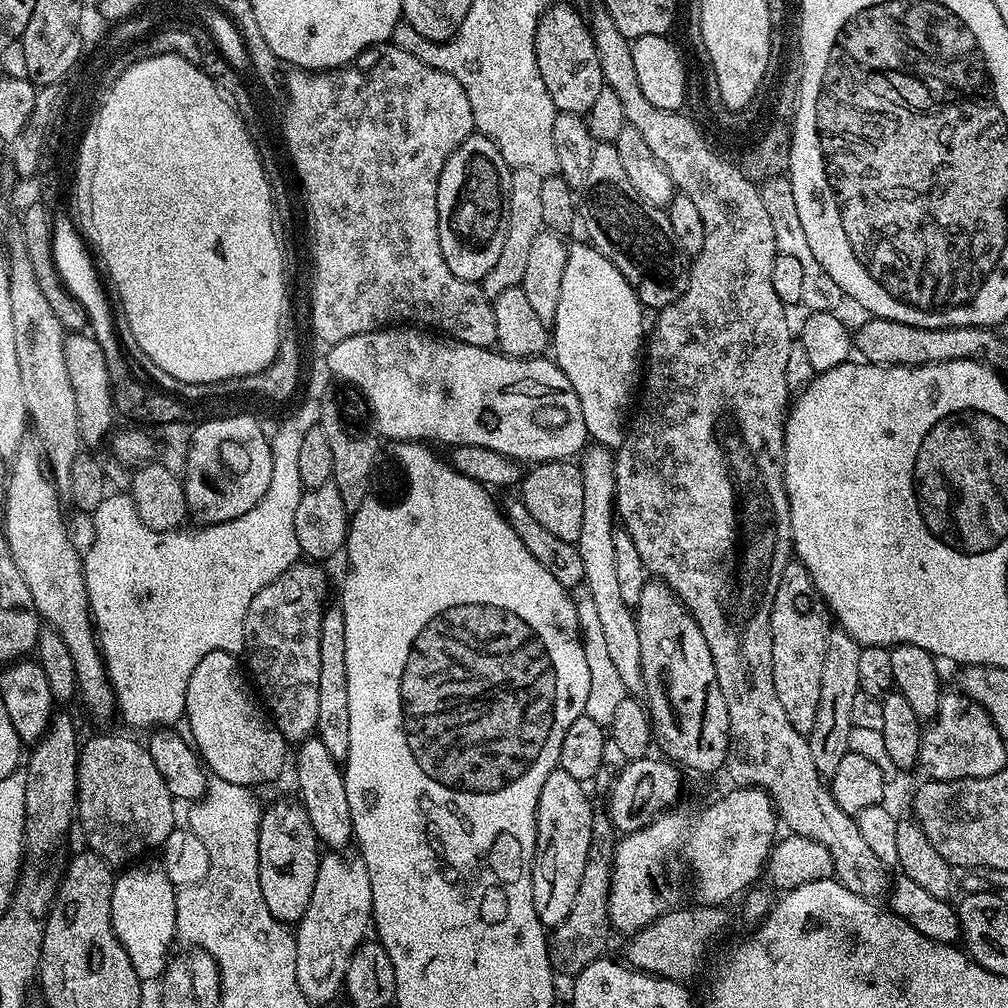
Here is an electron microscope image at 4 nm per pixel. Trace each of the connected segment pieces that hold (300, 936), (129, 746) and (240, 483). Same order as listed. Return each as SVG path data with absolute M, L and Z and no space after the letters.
M328 852L321 857L314 892L304 916L294 928L298 986L313 1006L328 1004L341 995L347 966L370 932L372 891L368 868L357 857L349 859L344 855Z
M92 736L78 748L75 815L87 847L106 863L124 866L147 848L159 849L177 827L177 801L166 790L147 747L128 736Z
M222 416L193 427L188 465L182 473L188 511L205 525L221 524L246 514L270 486L272 445L269 433L264 433L263 426L252 416Z

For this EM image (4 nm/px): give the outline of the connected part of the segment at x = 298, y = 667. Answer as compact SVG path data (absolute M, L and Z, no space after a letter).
M316 562L293 564L278 578L274 578L270 586L254 594L254 602L250 602L250 610L244 623L244 646L246 657L248 656L246 668L250 673L251 683L262 697L263 707L272 723L288 742L309 739L315 733L318 722L319 630L322 628L326 609L324 595L328 592L328 580L320 568L323 567Z

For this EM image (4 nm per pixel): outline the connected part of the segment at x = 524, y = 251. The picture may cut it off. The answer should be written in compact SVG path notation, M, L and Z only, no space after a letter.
M513 168L510 178L510 194L508 195L508 207L506 209L506 242L502 242L502 254L498 254L498 262L490 269L484 279L479 281L479 286L489 298L495 298L502 294L502 290L519 288L526 278L526 258L530 254L530 245L534 238L538 238L540 232L545 231L542 222L542 182L543 176L539 176L534 170L525 168Z

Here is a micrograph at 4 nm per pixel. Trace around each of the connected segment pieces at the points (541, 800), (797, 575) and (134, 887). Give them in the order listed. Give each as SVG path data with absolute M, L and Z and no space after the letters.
M558 766L542 782L536 807L536 856L532 859L532 889L534 910L551 930L571 914L574 898L577 897L582 870L590 854L592 841L592 814L594 805L584 793L585 785L570 778L566 770Z
M789 562L784 568L776 593L772 596L771 610L774 690L778 690L778 702L782 702L786 718L790 718L790 726L807 734L814 729L814 718L817 717L822 662L828 632L833 629L834 620L806 566L799 562Z
M129 865L115 877L111 890L111 925L115 936L122 942L126 954L130 957L131 966L142 982L159 981L167 971L166 956L170 944L174 942L176 932L176 888L166 878L163 867Z

